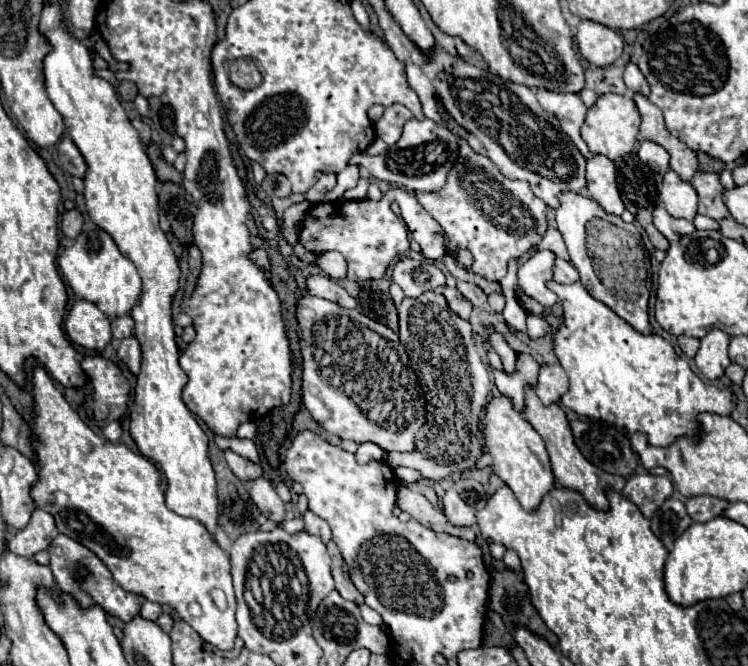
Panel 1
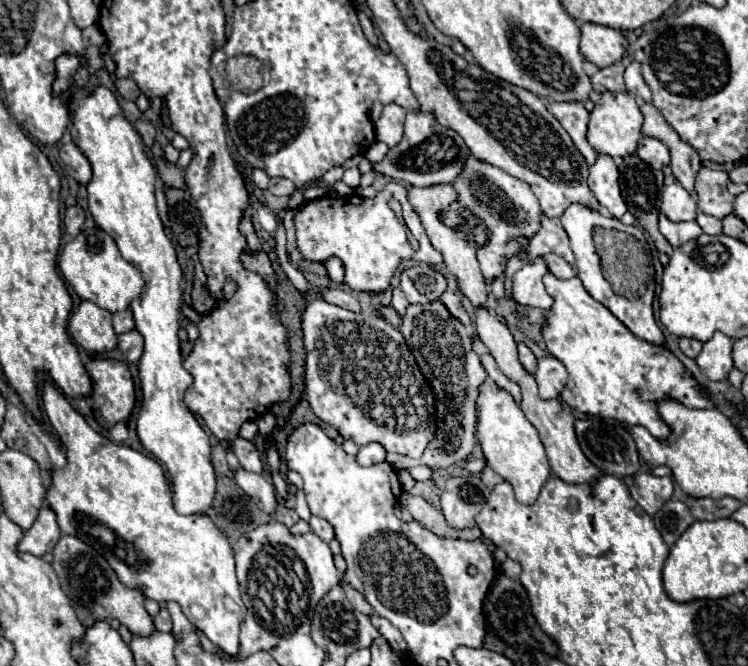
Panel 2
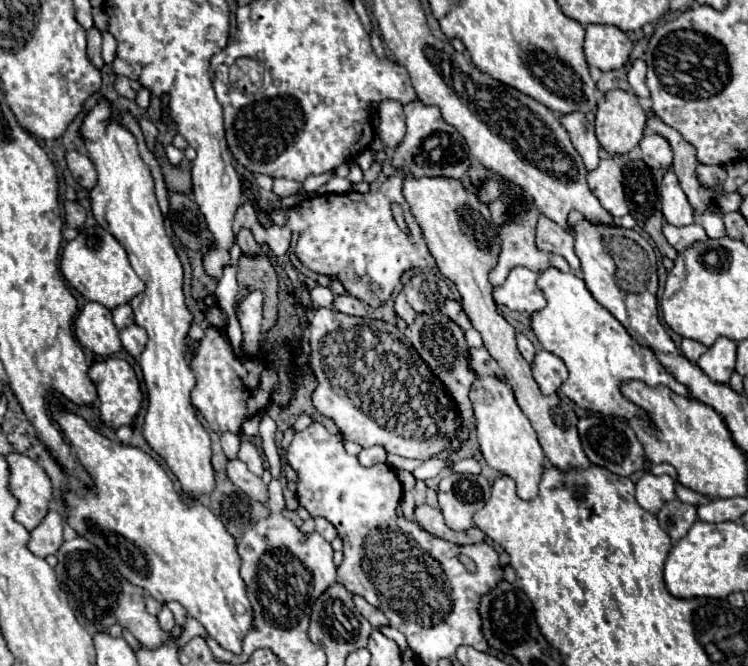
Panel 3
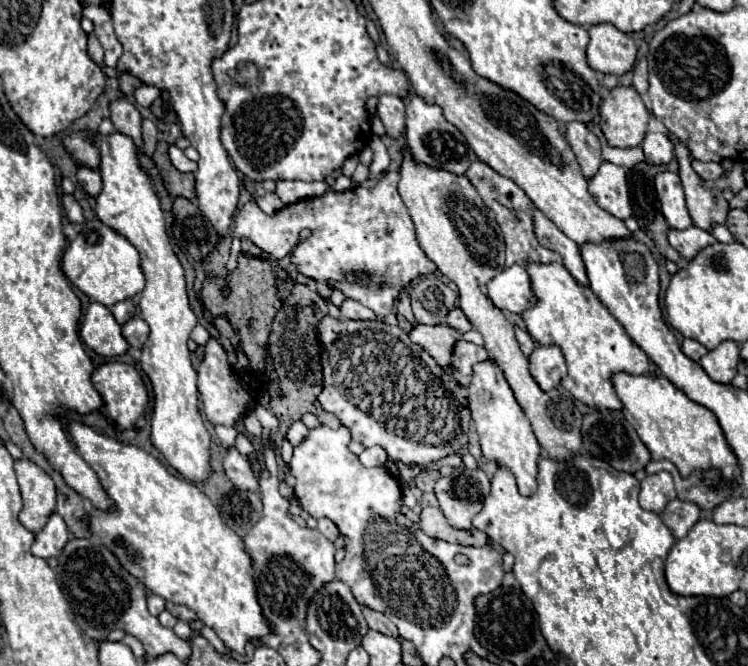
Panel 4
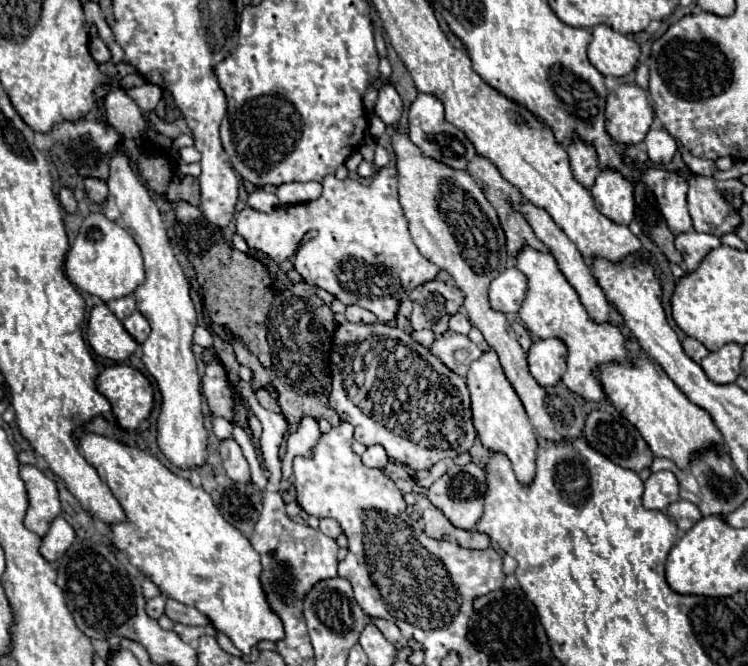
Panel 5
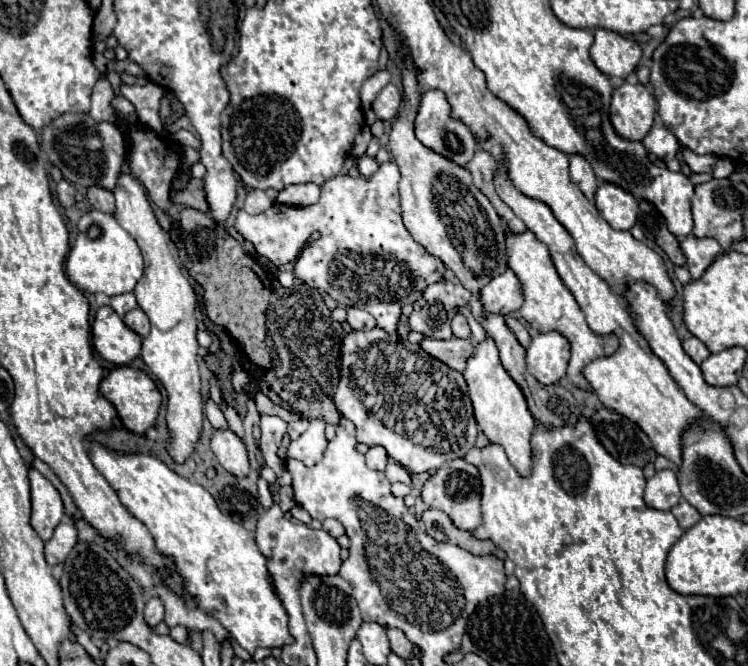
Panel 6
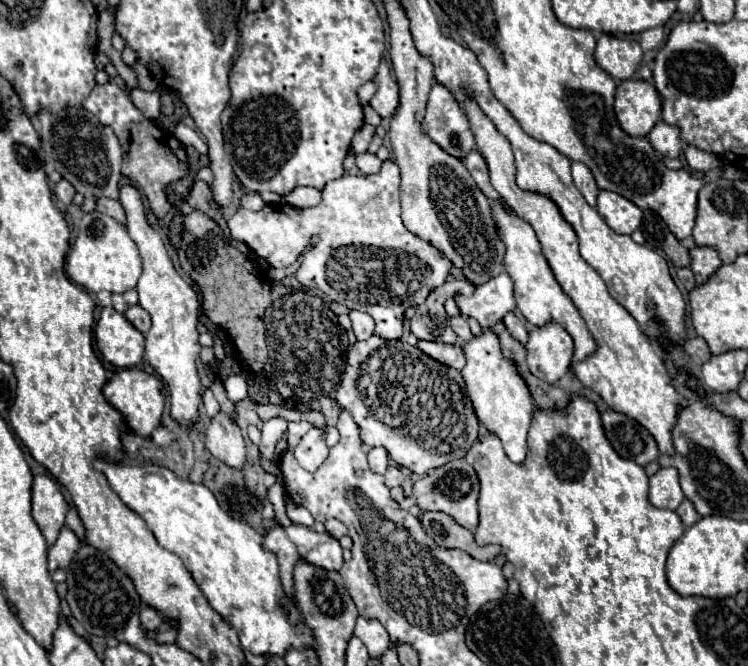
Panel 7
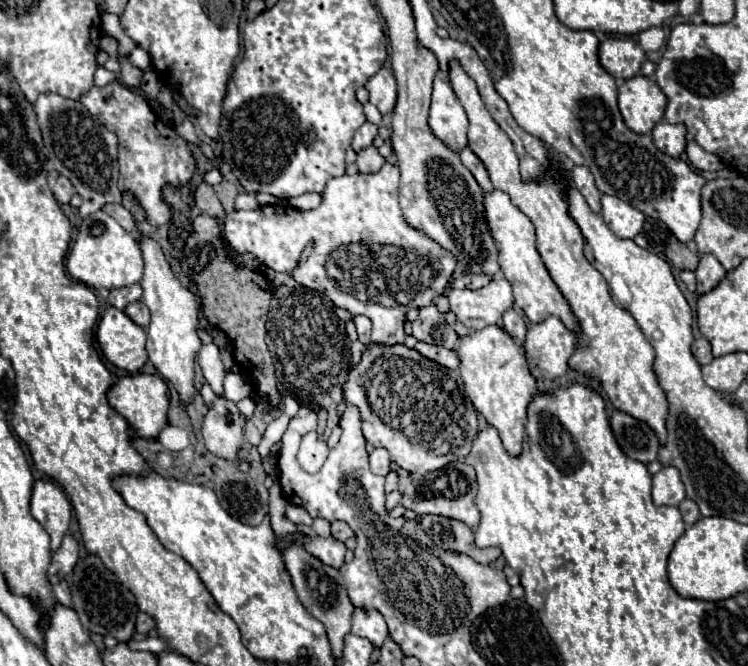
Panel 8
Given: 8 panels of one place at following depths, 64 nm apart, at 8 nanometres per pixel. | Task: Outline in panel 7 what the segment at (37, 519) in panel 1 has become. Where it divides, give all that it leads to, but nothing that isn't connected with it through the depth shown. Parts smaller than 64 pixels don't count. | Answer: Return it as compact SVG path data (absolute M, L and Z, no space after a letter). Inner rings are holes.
M64 526L58 534L58 540L52 546L48 546L48 568L50 568L50 572L54 572L56 568L66 568L72 562L76 548L80 548L80 540L76 538L76 534L70 528Z

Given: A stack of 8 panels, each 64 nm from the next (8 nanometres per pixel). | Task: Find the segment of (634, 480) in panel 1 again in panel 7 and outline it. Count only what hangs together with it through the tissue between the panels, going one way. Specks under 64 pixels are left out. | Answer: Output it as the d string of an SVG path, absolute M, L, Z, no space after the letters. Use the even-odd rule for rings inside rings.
M660 468L650 478L648 500L656 508L668 508L668 510L678 508L678 504L684 500L684 494L682 494L682 488L678 482L676 468Z

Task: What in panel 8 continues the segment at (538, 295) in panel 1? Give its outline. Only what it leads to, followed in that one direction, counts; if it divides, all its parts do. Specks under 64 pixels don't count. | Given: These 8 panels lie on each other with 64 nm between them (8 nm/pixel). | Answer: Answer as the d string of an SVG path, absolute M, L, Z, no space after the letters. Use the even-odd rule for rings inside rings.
M502 276L492 278L480 290L452 290L448 300L456 318L470 330L500 324L502 314L514 306L512 286Z

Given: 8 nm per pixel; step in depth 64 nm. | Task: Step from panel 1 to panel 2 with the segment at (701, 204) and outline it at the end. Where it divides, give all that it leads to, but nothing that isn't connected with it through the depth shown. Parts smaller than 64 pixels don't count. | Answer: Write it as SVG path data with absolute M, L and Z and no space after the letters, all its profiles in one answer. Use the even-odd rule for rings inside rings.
M700 168L696 176L696 194L700 212L720 220L732 212L732 194L726 190L726 172Z

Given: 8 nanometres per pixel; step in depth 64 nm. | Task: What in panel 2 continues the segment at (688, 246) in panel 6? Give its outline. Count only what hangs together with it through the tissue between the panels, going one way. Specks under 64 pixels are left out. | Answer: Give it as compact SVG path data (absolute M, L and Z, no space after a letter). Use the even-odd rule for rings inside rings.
M660 214L660 218L658 218L658 226L660 226L660 232L664 234L664 238L674 248L684 244L684 240L692 240L692 238L700 236L700 232L702 232L696 222L672 222L664 214Z

